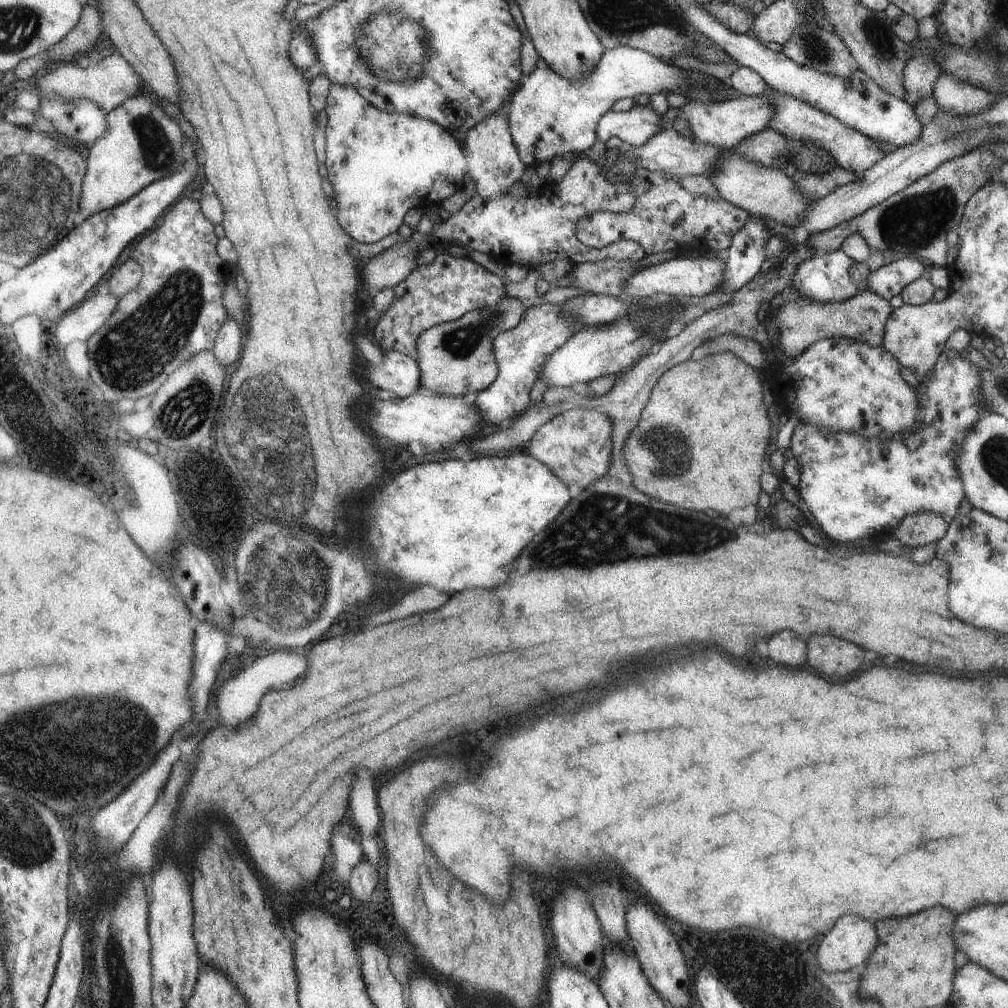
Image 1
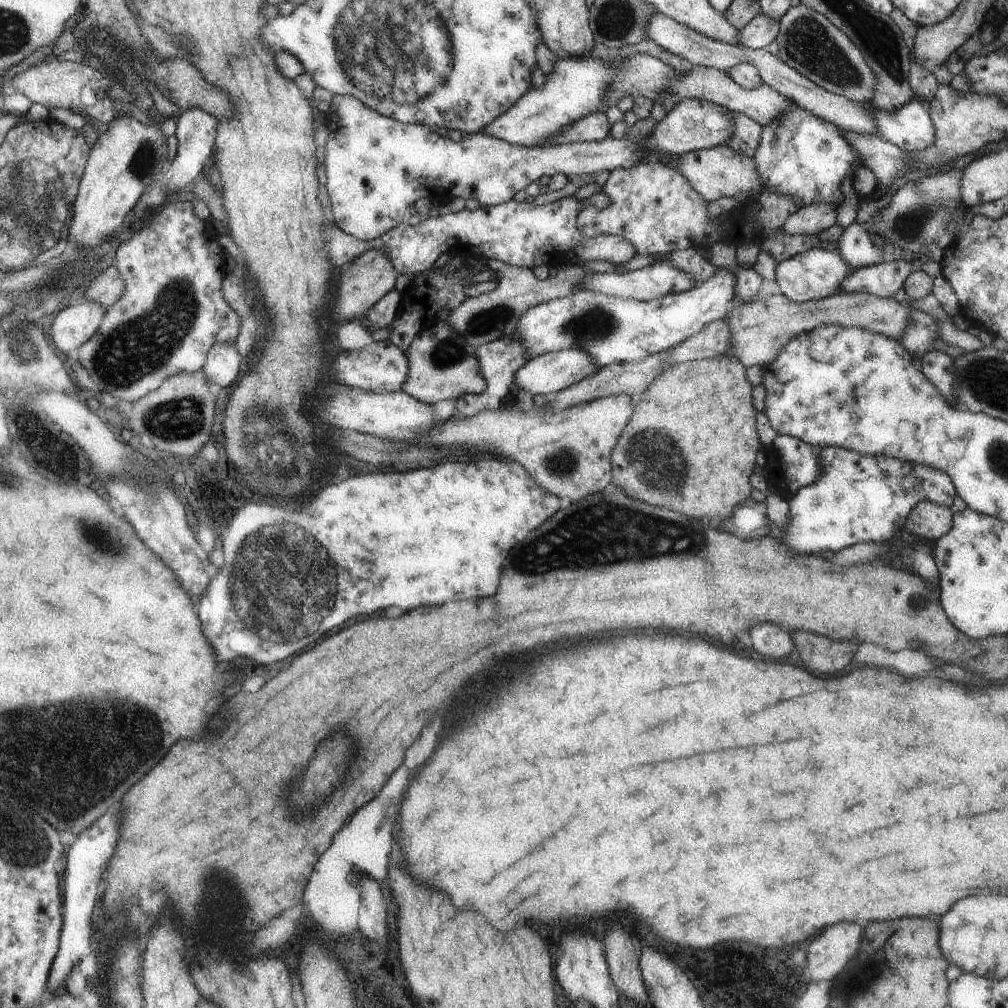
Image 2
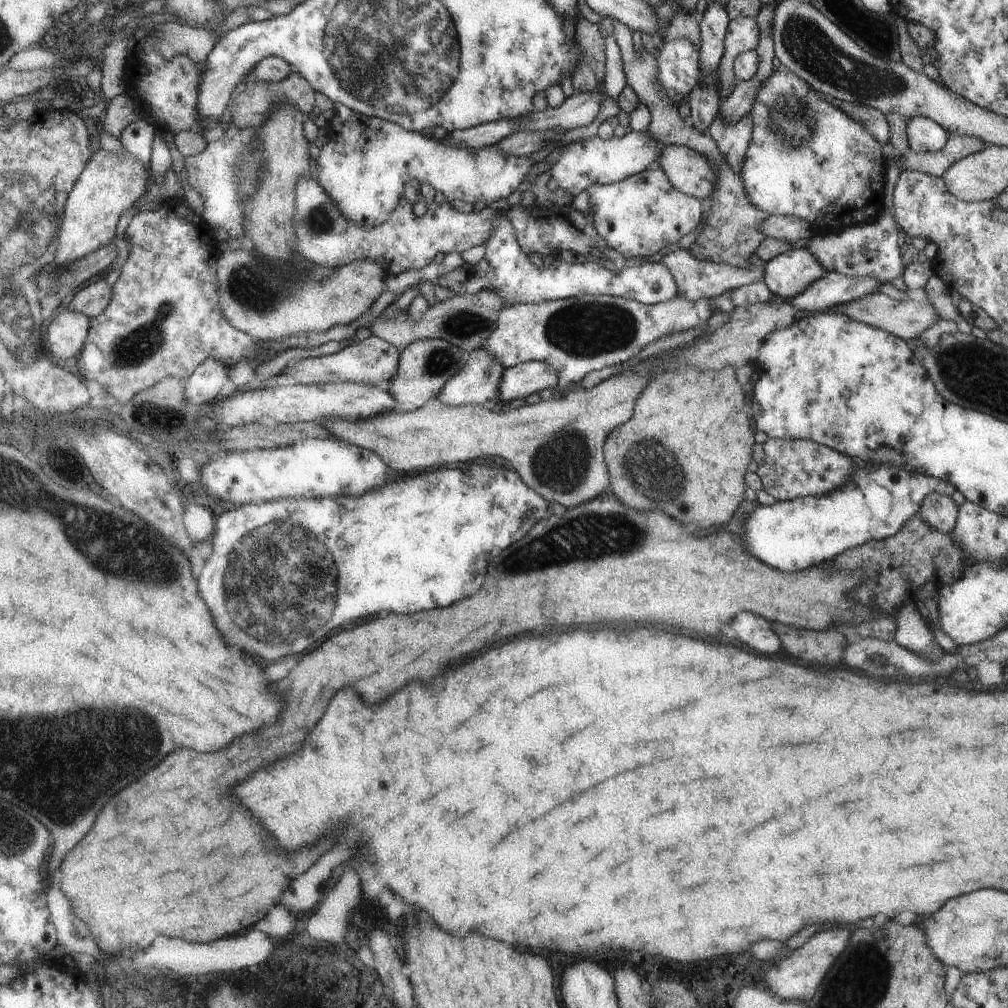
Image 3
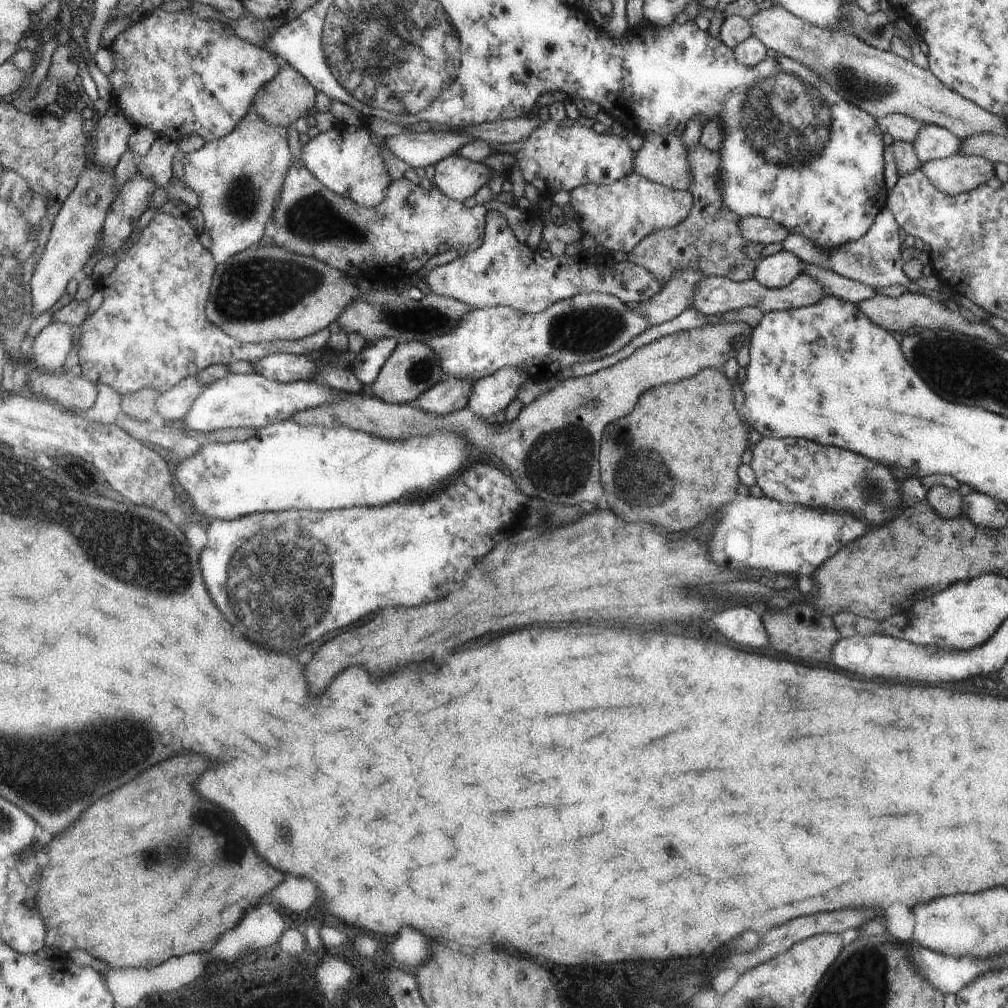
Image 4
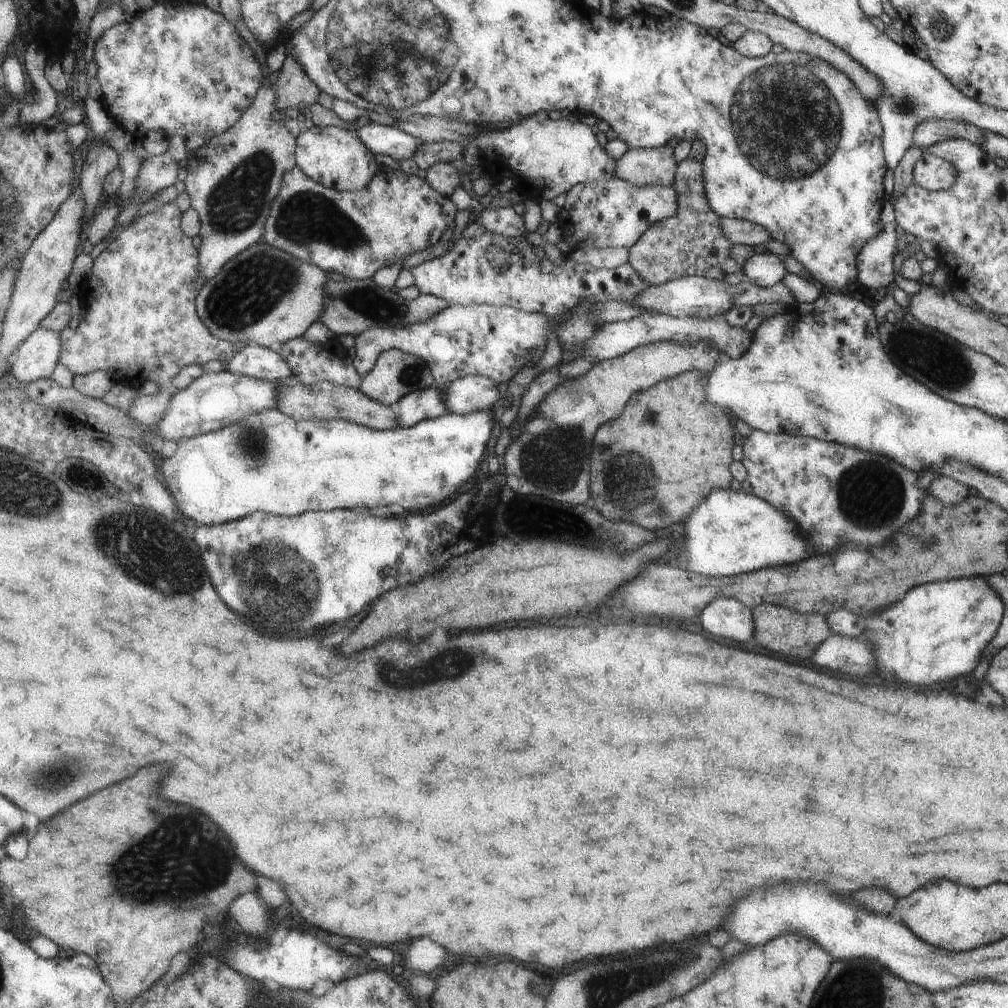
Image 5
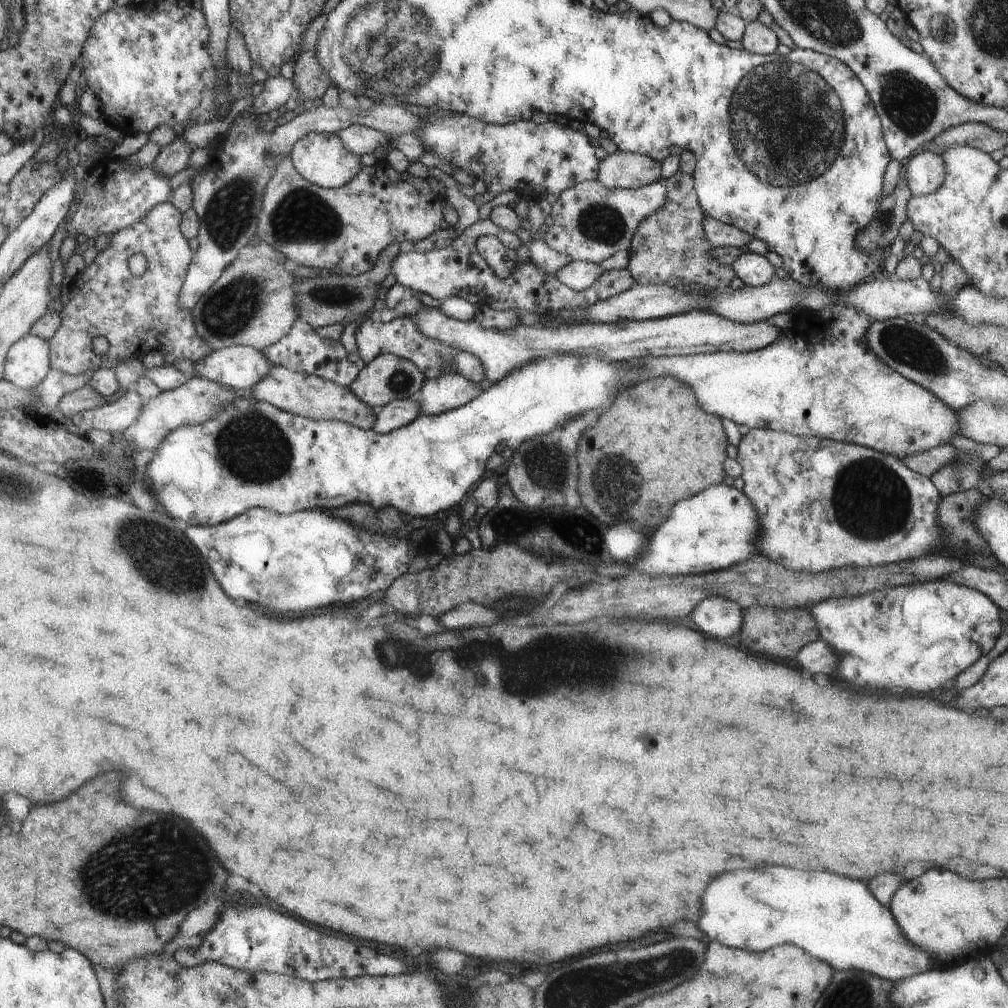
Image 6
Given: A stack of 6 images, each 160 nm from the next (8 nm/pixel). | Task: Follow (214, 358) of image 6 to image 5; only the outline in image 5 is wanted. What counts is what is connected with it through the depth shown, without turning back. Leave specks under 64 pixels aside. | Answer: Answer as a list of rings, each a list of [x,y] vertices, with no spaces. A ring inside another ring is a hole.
[[[244,345],[231,358],[223,360],[223,366],[227,372],[255,380],[276,382],[292,376],[289,366],[286,366],[285,360],[279,357],[275,349],[258,345]]]

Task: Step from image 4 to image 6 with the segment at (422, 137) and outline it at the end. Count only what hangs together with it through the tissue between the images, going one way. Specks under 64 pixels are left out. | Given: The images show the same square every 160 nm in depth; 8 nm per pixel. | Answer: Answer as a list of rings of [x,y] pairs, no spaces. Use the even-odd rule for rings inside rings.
[[[361,125],[347,126],[342,130],[337,130],[337,132],[333,133],[333,136],[339,138],[339,142],[341,142],[341,146],[345,150],[357,157],[370,154],[377,146],[388,150],[391,149],[387,146],[387,135]]]

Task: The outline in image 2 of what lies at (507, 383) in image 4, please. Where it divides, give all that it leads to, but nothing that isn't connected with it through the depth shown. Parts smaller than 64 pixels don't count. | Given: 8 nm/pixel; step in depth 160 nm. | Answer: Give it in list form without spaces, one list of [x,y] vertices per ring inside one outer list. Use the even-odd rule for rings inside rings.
[[[578,348],[551,351],[529,358],[514,374],[518,388],[532,395],[559,392],[597,371],[592,357]]]

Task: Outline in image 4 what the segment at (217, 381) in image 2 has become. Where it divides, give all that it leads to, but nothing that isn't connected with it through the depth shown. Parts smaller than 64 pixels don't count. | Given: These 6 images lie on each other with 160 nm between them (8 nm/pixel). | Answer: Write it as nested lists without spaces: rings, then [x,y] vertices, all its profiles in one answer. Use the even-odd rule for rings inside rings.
[[[197,374],[184,378],[177,386],[165,391],[157,401],[159,421],[169,424],[173,418],[184,418],[206,388]]]

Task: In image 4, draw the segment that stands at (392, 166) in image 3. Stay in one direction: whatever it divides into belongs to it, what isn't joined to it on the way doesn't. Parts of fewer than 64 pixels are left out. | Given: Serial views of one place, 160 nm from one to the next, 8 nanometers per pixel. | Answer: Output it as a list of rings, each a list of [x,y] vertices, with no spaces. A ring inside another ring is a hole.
[[[336,123],[329,130],[309,138],[301,147],[301,160],[325,188],[359,205],[374,207],[384,199],[384,192],[392,182],[379,154],[380,144],[383,144],[383,138],[374,135],[368,128]],[[450,154],[434,164],[433,186],[456,201],[473,197],[494,174],[492,169],[459,155]]]

